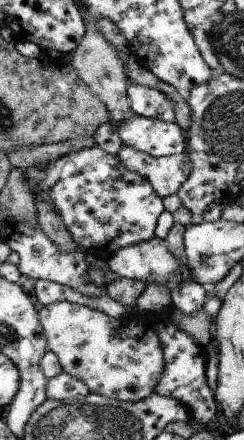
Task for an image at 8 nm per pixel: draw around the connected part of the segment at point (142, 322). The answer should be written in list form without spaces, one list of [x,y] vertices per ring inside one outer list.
[[[70,302],[45,305],[39,311],[48,349],[56,354],[63,372],[83,381],[90,393],[120,402],[141,401],[155,392],[155,385],[165,369],[161,341],[155,333],[156,323],[163,315],[110,318]]]

